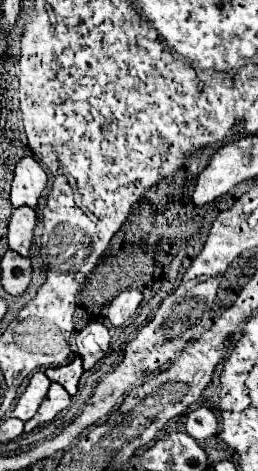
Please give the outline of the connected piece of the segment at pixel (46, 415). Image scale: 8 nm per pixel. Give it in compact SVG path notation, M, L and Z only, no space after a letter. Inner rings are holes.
M52 382L52 384L50 384L50 390L48 390L48 394L46 394L46 398L44 398L44 402L42 402L40 408L38 408L38 412L34 414L34 418L30 418L30 420L26 422L26 432L32 432L36 426L54 420L54 416L56 416L60 410L64 410L68 404L70 404L70 394L68 394L60 384Z

